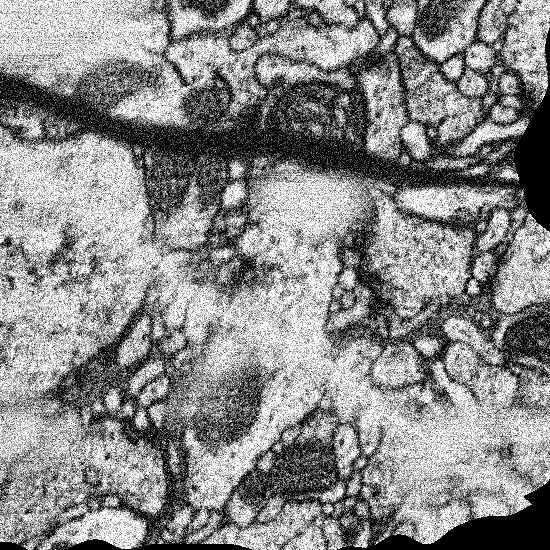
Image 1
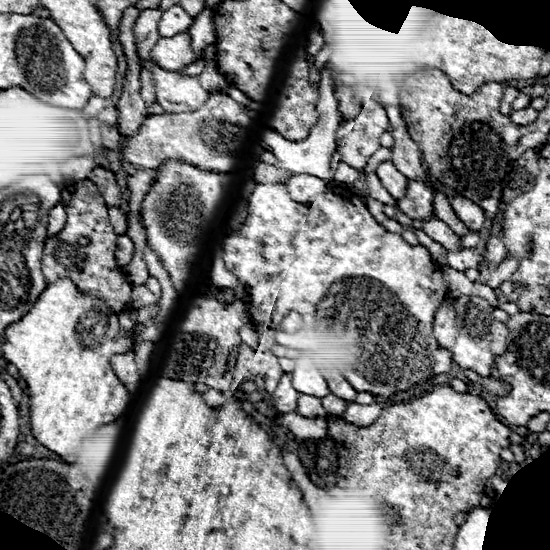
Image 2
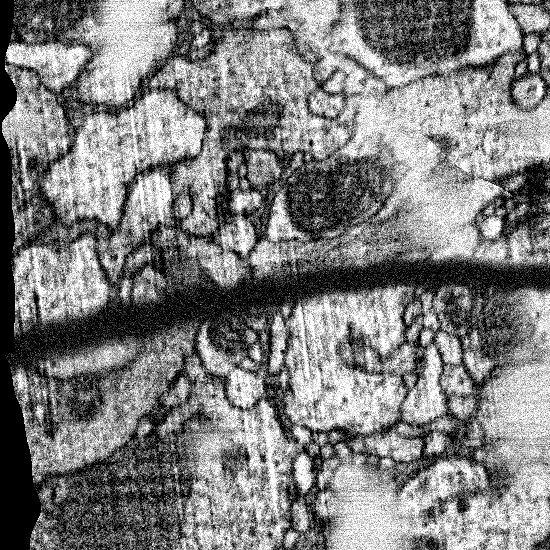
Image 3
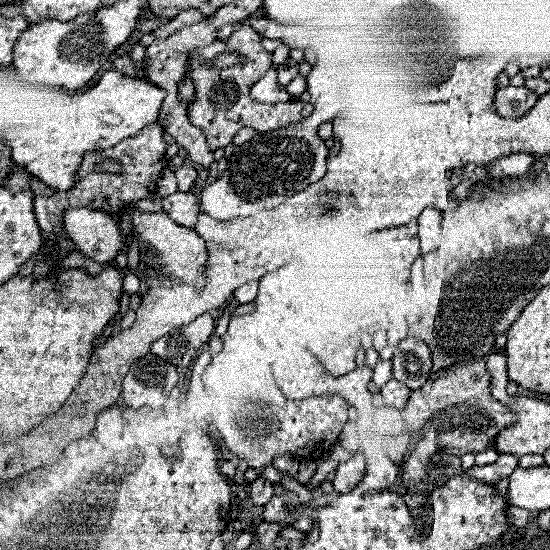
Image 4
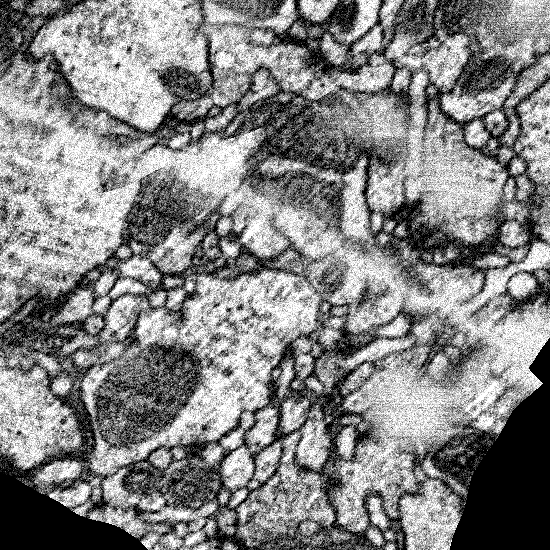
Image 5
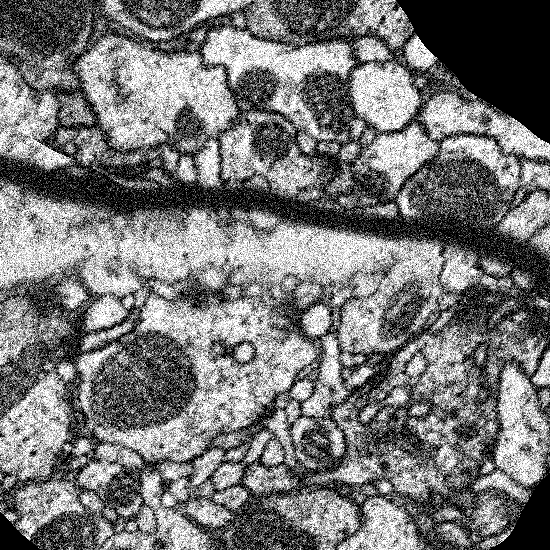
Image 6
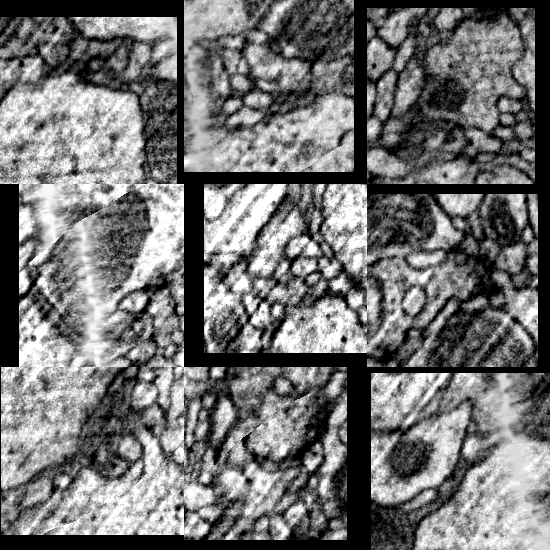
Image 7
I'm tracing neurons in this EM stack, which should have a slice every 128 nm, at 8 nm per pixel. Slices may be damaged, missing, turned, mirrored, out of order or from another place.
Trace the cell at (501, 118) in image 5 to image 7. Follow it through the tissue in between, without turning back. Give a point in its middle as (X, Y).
(306, 247)

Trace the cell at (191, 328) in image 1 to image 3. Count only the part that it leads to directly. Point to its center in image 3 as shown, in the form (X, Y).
(243, 389)

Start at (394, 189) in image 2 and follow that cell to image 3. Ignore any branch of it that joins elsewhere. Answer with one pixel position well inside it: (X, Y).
(452, 351)

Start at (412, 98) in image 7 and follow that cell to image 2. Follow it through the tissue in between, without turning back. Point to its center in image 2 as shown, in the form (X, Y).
(473, 215)

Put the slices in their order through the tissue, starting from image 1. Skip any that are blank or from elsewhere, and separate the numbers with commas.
1, 5, 7, 2, 6, 4, 3

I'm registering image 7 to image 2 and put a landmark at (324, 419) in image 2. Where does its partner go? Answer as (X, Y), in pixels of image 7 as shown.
(139, 433)

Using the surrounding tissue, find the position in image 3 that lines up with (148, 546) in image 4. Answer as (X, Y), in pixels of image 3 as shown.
(224, 545)

